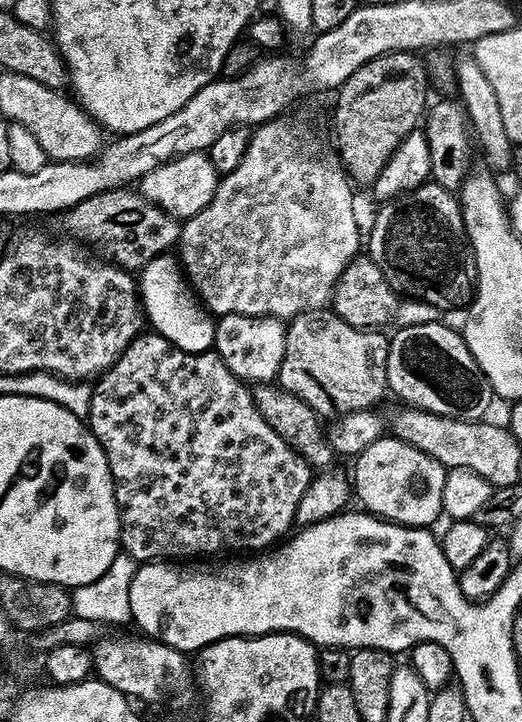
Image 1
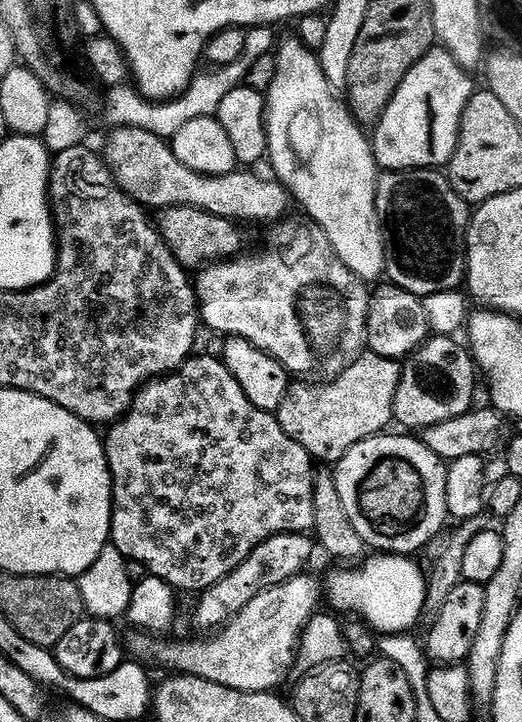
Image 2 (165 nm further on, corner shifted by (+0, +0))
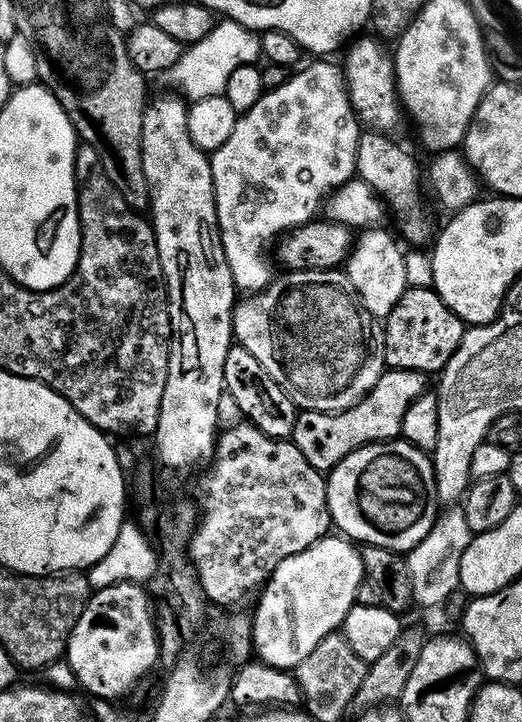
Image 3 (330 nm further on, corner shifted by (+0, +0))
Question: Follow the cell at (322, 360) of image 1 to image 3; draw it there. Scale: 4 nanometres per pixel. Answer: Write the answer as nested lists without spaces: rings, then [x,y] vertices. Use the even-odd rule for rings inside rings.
[[[388,368],[354,406],[340,412],[301,411],[294,422],[291,442],[302,450],[310,466],[327,474],[342,462],[342,458],[346,458],[346,454],[354,454],[354,450],[367,444],[397,439],[406,410],[410,410],[410,406],[429,387],[428,380],[429,377],[418,369]]]

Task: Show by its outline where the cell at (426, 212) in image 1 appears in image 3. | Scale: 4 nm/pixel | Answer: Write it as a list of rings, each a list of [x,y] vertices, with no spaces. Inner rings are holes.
[[[375,130],[361,131],[360,141],[356,147],[355,175],[366,181],[380,195],[391,219],[392,216],[396,219],[395,231],[405,245],[427,245],[433,239],[434,228],[432,232],[432,220],[424,209],[424,196],[420,193],[422,168],[416,165],[415,158],[406,149],[399,148],[392,139],[391,135]]]

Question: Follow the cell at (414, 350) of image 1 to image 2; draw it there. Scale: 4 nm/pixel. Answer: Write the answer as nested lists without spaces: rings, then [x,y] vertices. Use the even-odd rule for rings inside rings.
[[[429,335],[428,339],[414,352],[408,353],[400,369],[400,381],[396,387],[396,393],[392,399],[392,415],[395,423],[405,424],[405,429],[423,430],[429,424],[442,422],[446,418],[454,418],[458,414],[468,411],[473,407],[472,400],[472,378],[476,375],[474,361],[469,349],[458,339],[451,335]]]

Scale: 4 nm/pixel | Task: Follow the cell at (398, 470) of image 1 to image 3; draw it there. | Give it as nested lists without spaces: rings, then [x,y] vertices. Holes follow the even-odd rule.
[[[406,439],[383,440],[377,444],[362,446],[354,450],[354,454],[346,454],[346,458],[342,458],[342,462],[338,462],[338,466],[327,473],[326,483],[328,509],[332,515],[333,525],[347,539],[361,545],[384,547],[390,551],[407,554],[423,542],[430,534],[432,525],[436,523],[438,501],[431,455],[423,452],[421,448],[414,447]]]

